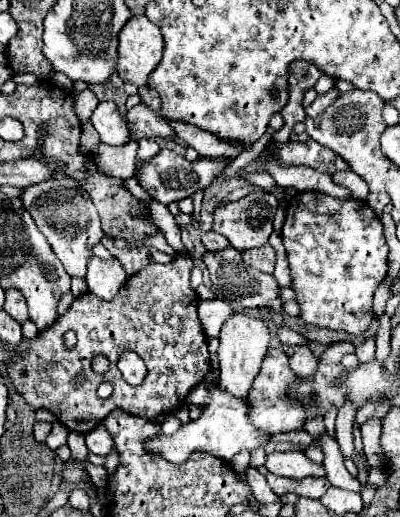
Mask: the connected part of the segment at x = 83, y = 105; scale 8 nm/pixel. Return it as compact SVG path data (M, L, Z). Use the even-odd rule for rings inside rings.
M82 90L82 92L76 92L76 94L72 94L72 98L74 98L74 112L78 114L78 118L80 118L80 122L84 124L84 122L88 122L88 118L90 118L90 114L92 114L92 110L98 106L98 98L94 96L94 92L92 90Z

